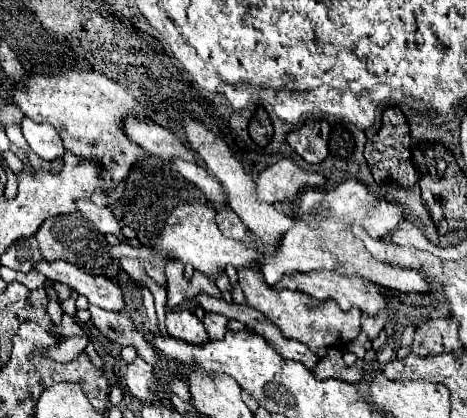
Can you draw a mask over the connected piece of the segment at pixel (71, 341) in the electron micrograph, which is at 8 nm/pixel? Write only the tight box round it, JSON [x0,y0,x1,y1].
[48,336,88,362]

